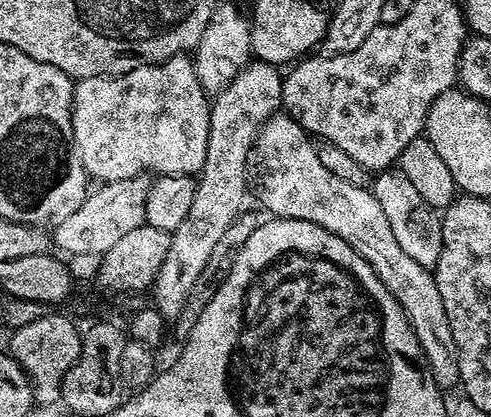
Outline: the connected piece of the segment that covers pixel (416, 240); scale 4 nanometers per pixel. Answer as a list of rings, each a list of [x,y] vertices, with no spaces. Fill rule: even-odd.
[[[387,169],[375,174],[372,179],[372,190],[376,201],[380,201],[380,209],[384,209],[384,217],[388,217],[388,225],[392,225],[392,233],[400,249],[404,249],[404,253],[408,253],[412,261],[424,267],[437,267],[442,248],[442,220],[439,212],[420,197],[412,182],[398,169]]]

